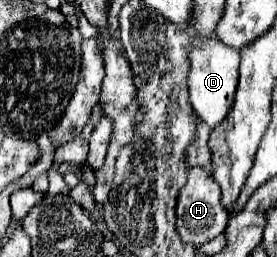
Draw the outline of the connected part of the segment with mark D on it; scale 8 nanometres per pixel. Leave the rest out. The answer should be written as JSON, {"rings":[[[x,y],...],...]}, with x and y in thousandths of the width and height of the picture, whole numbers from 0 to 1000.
{"rings":[[[780,140],[751,148],[715,148],[708,195],[686,218],[693,233],[693,272],[679,304],[679,342],[686,342],[686,397],[700,436],[729,475],[744,475],[758,498],[773,498],[787,475],[801,475],[845,405],[845,366],[859,335],[859,249],[866,249],[866,210],[859,195],[801,171],[780,156]]]}

